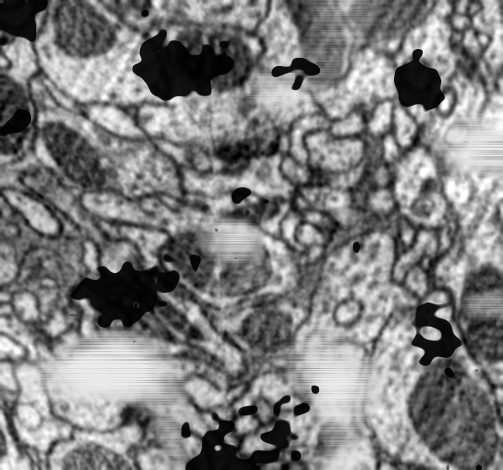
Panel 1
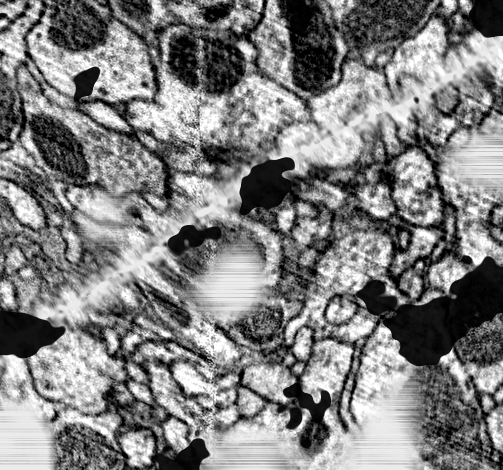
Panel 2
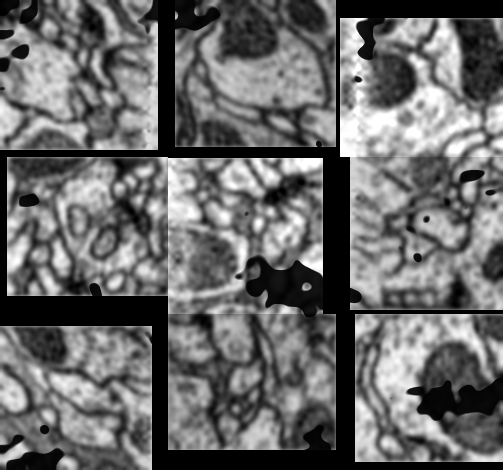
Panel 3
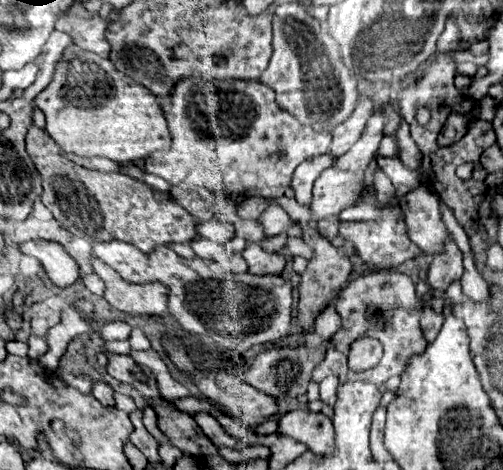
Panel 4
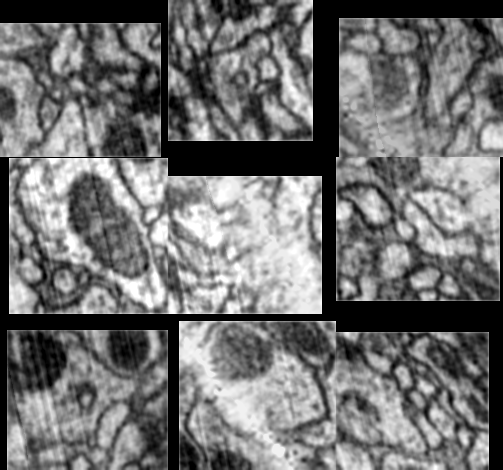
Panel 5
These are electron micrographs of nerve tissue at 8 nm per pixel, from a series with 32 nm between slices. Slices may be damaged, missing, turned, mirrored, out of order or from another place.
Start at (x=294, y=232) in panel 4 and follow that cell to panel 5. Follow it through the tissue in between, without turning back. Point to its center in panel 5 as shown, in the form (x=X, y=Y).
(x=79, y=467)

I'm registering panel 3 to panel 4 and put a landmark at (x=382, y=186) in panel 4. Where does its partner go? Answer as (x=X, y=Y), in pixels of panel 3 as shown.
(x=31, y=290)

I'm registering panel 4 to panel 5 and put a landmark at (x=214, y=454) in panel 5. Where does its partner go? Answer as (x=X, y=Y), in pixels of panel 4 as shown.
(x=51, y=175)

